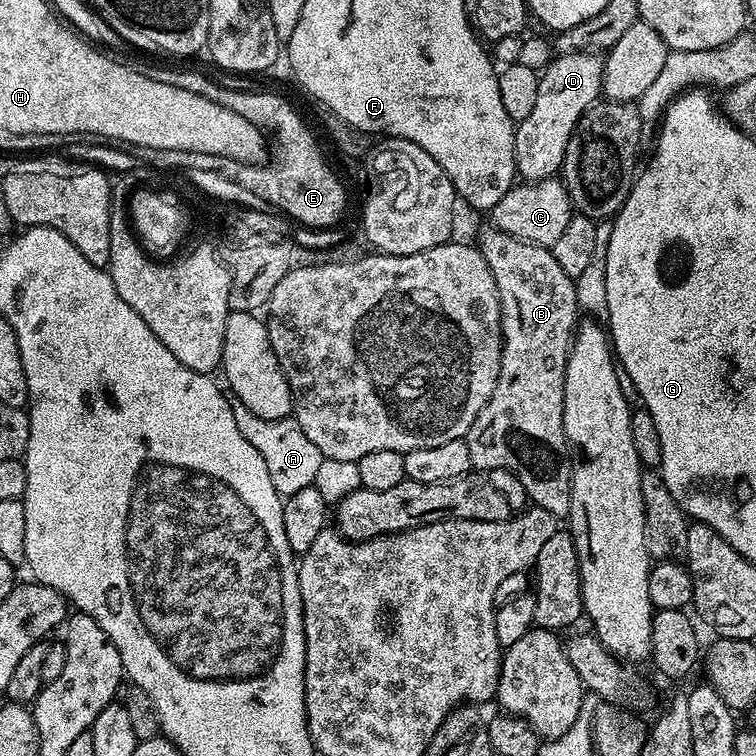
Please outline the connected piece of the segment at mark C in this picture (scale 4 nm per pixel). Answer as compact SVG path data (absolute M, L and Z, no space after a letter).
M560 178L517 183L509 192L502 194L498 206L490 210L491 223L499 232L543 248L551 248L554 242L558 242L573 214L572 199L568 197L568 190Z

